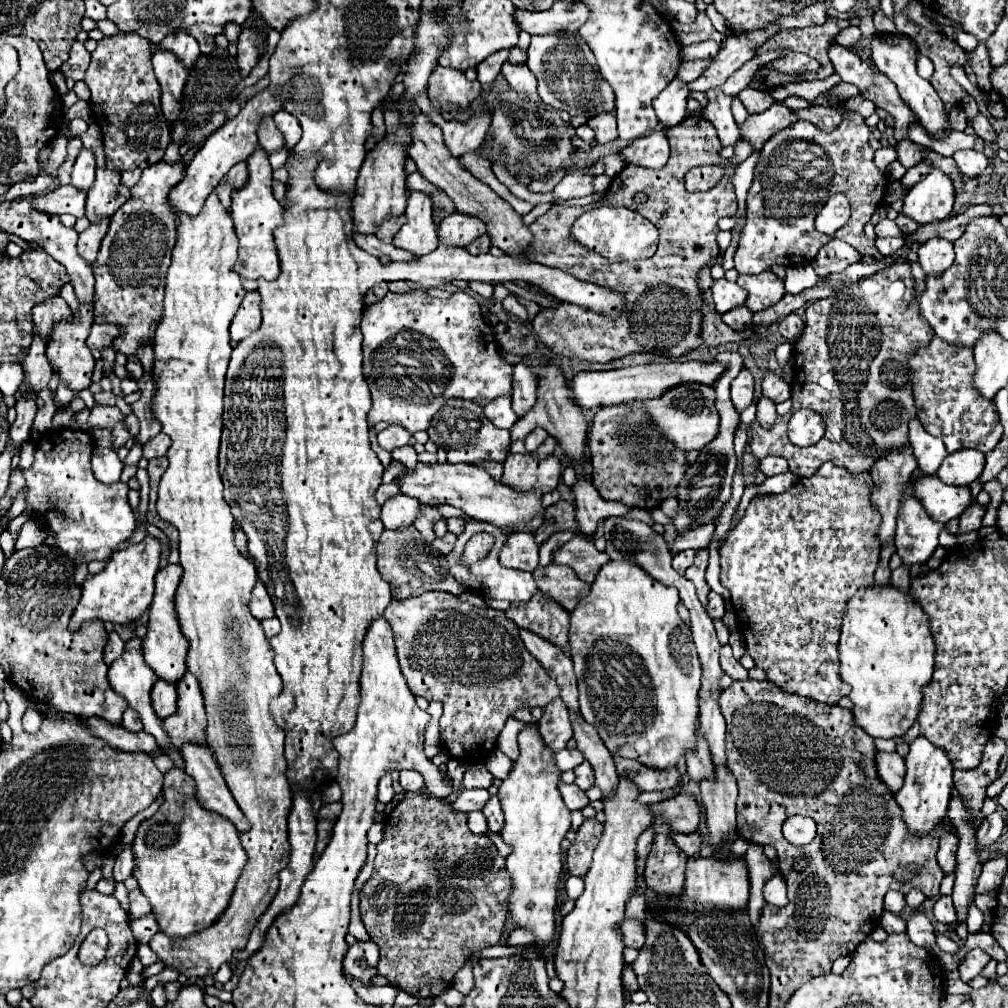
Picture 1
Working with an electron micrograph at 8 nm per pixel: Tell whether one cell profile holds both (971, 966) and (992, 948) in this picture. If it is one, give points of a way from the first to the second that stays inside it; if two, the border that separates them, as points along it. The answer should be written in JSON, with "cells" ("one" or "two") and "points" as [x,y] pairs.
{"cells":"two","points":[[960,964],[965,960],[967,952],[973,948],[982,948],[992,959]]}

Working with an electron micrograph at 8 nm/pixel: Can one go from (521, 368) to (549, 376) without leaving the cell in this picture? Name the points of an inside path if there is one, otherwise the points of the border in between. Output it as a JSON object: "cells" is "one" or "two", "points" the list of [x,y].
{"cells":"two","points":[[518,417],[523,417],[527,412],[530,412],[531,408],[535,406],[537,401],[539,377],[537,376],[537,373],[534,371],[535,365]]}

